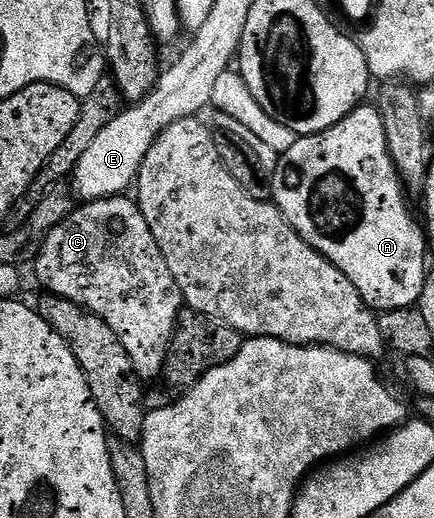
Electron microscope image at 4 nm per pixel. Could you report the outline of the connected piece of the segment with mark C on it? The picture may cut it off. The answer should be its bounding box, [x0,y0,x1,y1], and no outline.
[36,197,183,379]

